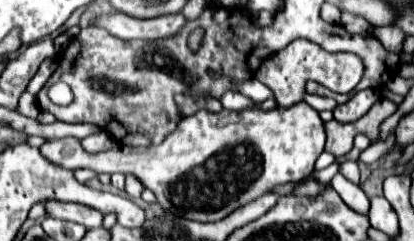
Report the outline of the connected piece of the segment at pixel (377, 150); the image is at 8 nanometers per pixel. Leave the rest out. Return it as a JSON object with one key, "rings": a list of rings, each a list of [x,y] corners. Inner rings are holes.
{"rings":[[[395,134],[389,135],[386,141],[376,142],[375,145],[370,145],[366,150],[361,152],[358,161],[365,164],[371,164],[379,160],[394,144]]]}

